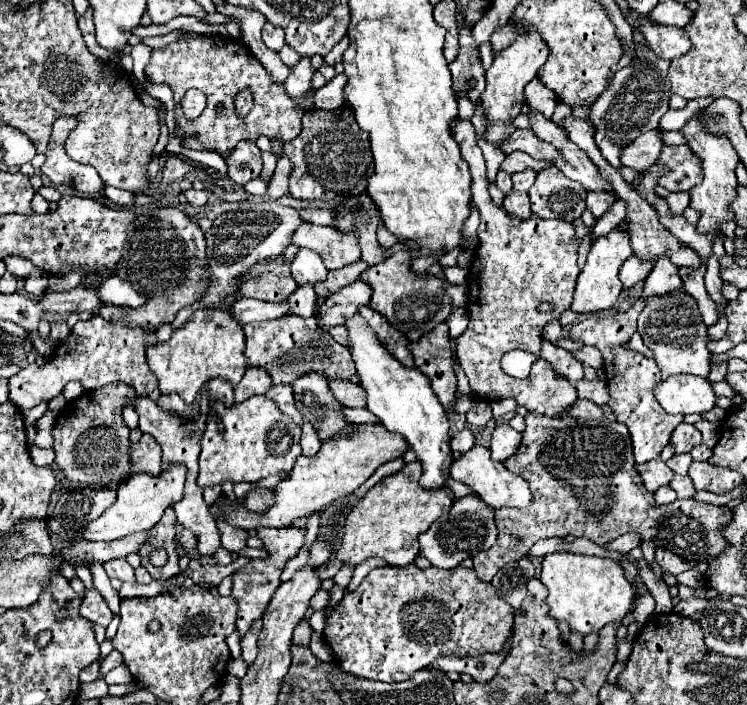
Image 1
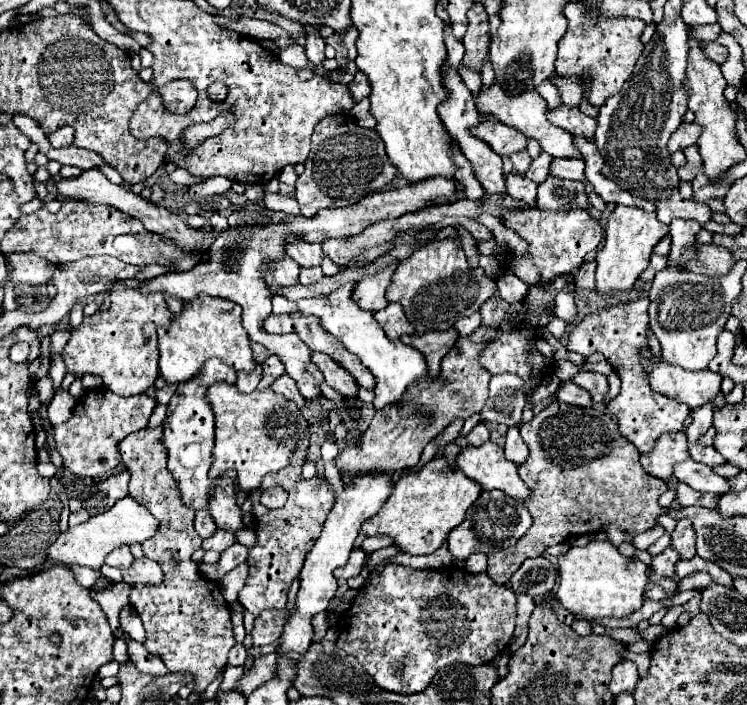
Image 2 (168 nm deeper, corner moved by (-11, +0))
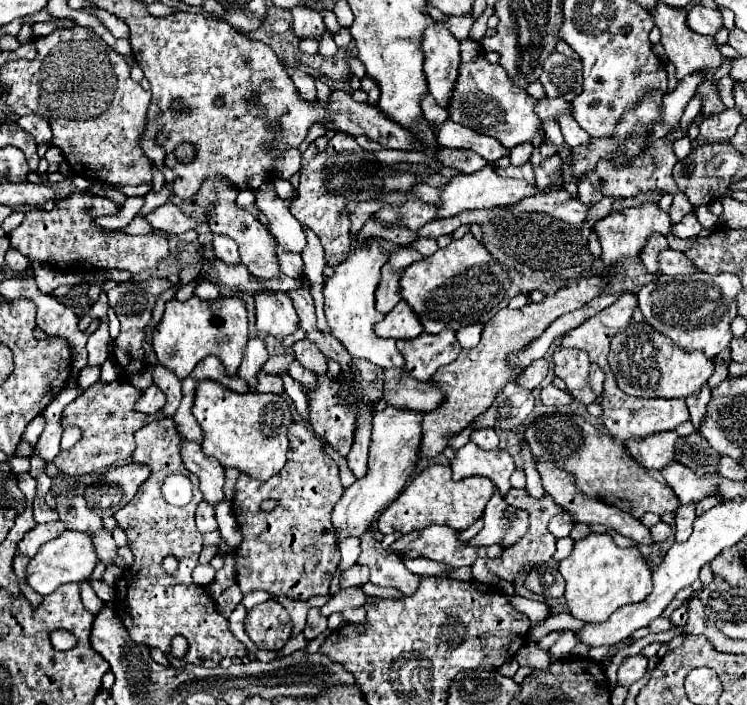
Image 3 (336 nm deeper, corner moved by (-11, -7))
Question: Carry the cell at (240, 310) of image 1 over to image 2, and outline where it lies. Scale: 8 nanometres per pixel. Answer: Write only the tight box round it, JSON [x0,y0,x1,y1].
[273,282,427,410]

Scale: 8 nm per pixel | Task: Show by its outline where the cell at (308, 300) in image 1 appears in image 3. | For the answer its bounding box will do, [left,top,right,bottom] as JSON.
[277,245,303,279]

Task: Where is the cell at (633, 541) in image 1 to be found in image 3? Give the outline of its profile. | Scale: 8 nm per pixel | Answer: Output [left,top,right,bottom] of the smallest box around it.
[651,523,671,545]

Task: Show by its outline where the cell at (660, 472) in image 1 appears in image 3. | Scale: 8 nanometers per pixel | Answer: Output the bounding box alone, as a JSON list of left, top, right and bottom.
[627,431,675,471]

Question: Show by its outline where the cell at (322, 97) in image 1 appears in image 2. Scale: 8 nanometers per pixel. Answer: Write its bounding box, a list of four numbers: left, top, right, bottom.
[349,72,371,102]

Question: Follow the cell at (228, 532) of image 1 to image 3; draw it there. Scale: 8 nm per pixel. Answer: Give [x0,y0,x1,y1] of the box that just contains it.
[181,441,225,507]

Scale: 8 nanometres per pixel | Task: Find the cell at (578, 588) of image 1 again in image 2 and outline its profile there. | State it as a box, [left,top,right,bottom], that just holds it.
[557,540,649,618]

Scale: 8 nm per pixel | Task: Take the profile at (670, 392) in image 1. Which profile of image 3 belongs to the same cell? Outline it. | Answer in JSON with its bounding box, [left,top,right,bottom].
[607,321,715,399]

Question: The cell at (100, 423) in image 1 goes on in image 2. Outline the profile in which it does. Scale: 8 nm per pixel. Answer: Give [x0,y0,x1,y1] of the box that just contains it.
[53,388,155,478]

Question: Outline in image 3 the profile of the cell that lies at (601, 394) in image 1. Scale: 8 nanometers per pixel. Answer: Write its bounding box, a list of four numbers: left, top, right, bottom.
[553,347,597,405]

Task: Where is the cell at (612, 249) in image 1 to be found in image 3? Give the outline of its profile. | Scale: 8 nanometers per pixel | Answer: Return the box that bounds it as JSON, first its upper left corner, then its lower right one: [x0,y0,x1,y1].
[595,203,671,265]

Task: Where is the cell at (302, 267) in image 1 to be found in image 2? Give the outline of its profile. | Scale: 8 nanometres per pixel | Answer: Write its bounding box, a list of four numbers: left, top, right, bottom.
[285,240,323,268]

